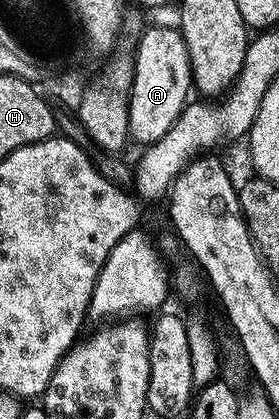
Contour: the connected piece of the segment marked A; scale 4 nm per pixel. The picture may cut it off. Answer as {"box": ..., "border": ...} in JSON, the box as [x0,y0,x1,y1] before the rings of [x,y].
{"box":[128,26,193,146],"border":[[[153,26],[142,34],[133,61],[128,106],[129,137],[136,144],[148,146],[166,134],[190,99],[189,92],[193,88],[190,58],[185,40],[176,27]]]}

